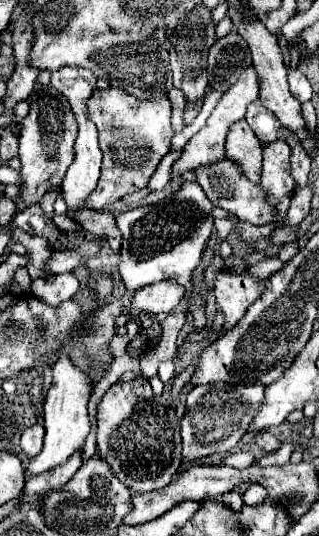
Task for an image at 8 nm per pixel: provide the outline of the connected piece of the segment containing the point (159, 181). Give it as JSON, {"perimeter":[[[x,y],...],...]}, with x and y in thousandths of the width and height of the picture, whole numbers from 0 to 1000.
{"perimeter":[[[533,282],[533,285],[508,297],[508,304],[495,308],[489,323],[476,326],[476,334],[470,334],[470,341],[464,341],[464,356],[502,356],[502,353],[514,353],[514,349],[533,341],[539,308],[564,297],[564,285],[571,285],[571,282]]]}

